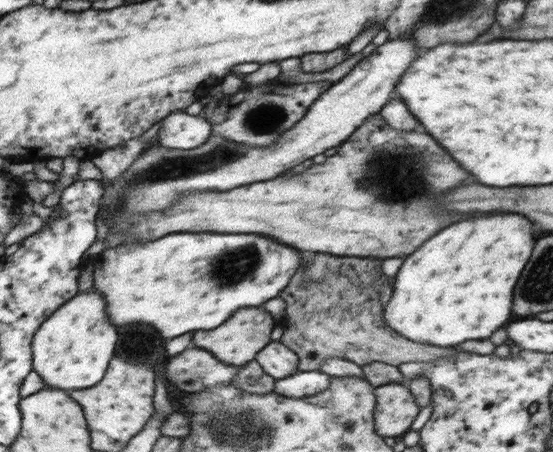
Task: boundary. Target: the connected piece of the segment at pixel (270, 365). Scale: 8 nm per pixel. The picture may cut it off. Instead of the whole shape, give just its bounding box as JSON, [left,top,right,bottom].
[257,341,299,381]

